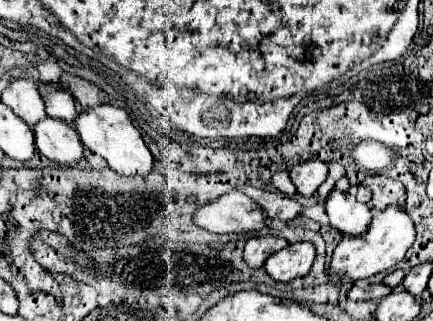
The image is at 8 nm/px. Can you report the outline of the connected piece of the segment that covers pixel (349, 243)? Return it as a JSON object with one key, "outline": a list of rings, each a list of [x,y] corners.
{"outline":[[[390,206],[382,214],[374,216],[370,230],[362,238],[346,238],[346,236],[342,238],[342,242],[336,246],[332,260],[330,260],[330,274],[338,276],[340,282],[346,278],[356,282],[366,276],[386,272],[404,258],[404,254],[412,246],[414,238],[416,238],[416,232],[414,232],[414,224],[410,222],[410,218],[404,214],[404,210]]]}

